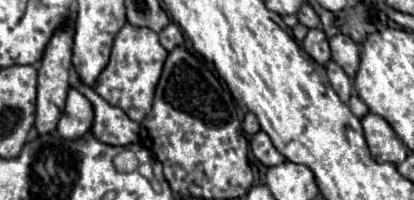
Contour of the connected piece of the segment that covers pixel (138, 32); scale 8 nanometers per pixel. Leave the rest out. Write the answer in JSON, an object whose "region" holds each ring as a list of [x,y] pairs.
{"region":[[[129,23],[117,33],[109,65],[103,69],[95,83],[95,91],[111,105],[121,107],[133,121],[141,121],[151,111],[153,93],[157,81],[161,77],[163,63],[167,59],[167,51],[159,43],[159,35],[149,27],[133,27]]]}

